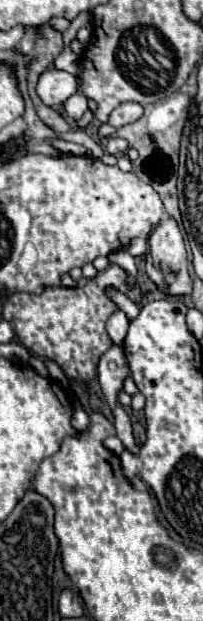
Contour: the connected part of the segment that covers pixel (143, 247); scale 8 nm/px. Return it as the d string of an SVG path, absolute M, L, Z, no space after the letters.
M142 238L132 240L132 242L128 244L128 248L126 248L126 252L128 252L128 254L132 254L132 256L144 256L144 254L146 254L146 250L148 250L148 242L146 242L146 240L142 240Z

